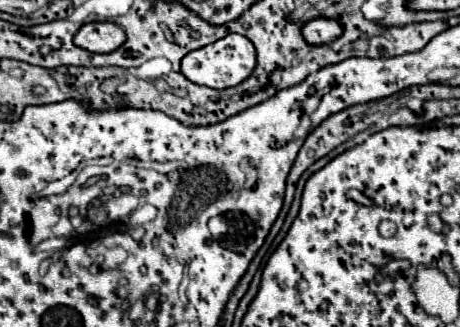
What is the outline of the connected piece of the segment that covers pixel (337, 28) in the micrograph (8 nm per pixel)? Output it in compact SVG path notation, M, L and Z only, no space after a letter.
M315 17L315 19L309 19L301 27L301 35L303 35L305 43L309 43L313 47L321 47L321 45L327 45L327 43L339 39L343 35L343 25L337 19Z

